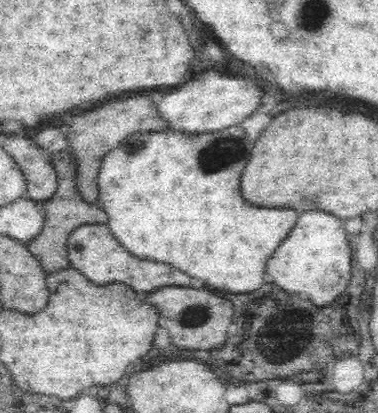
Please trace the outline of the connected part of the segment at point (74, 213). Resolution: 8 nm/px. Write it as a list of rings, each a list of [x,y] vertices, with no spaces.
[[[66,149],[50,152],[46,154],[45,159],[50,164],[52,172],[54,172],[56,183],[54,183],[54,191],[39,203],[39,207],[42,210],[42,227],[40,227],[40,231],[25,245],[30,255],[34,256],[34,261],[38,262],[38,267],[42,268],[42,271],[46,274],[51,274],[70,267],[70,262],[66,255],[65,243],[72,229],[76,229],[78,225],[85,224],[87,221],[102,221],[105,223],[107,217],[96,204],[87,204],[75,195],[74,180],[71,179],[74,164],[72,164],[70,154],[66,152]]]

